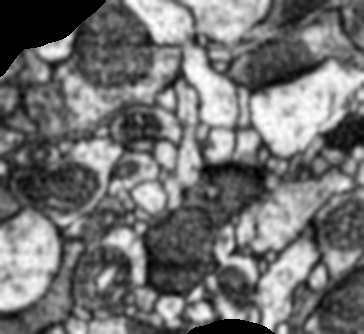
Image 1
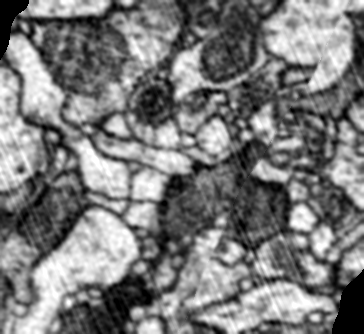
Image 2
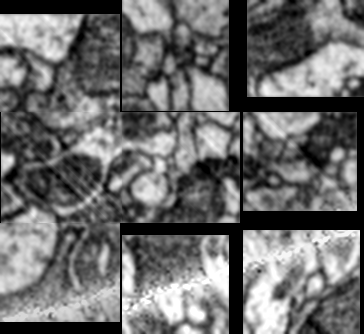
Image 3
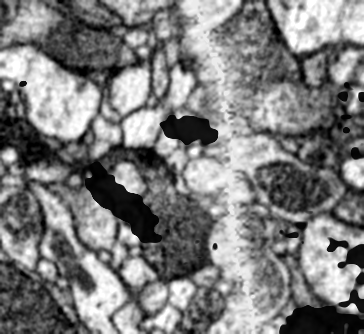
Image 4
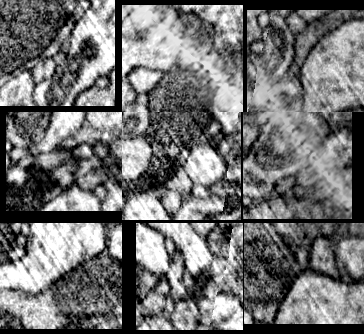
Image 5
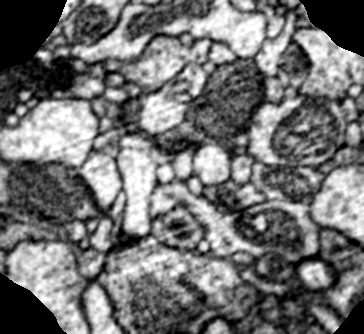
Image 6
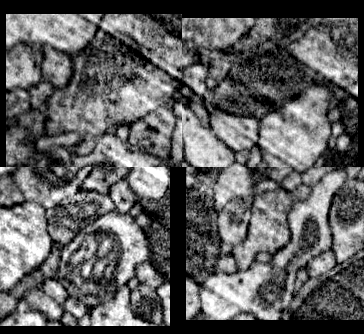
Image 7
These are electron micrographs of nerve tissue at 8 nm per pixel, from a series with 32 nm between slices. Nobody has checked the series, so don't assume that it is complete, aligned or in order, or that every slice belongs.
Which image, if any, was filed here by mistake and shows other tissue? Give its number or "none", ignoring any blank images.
none

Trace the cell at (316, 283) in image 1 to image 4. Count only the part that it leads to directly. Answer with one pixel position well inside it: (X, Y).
(45, 270)

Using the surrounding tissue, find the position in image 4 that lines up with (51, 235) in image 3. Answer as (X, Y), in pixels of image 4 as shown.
(306, 255)

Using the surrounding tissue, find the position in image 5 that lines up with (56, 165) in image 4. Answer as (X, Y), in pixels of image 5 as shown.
(67, 168)

